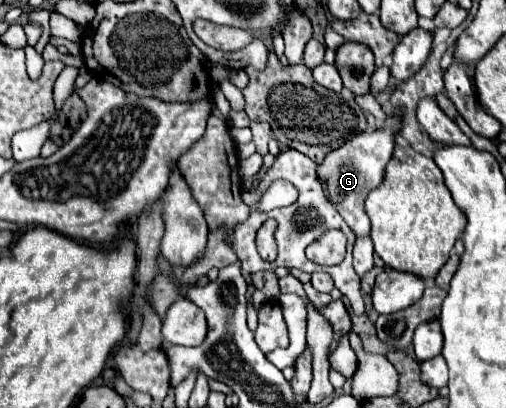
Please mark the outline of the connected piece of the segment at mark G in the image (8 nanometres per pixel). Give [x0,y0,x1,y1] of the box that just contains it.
[318,115,400,237]

